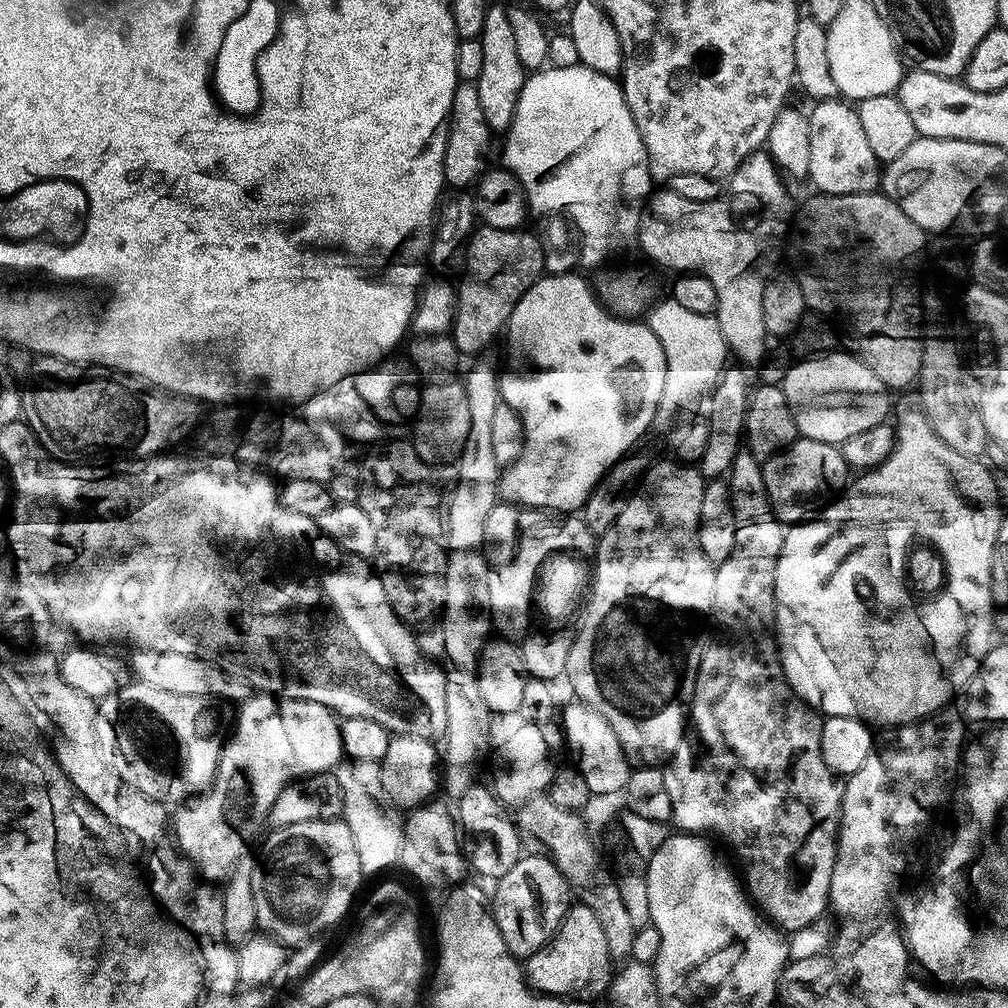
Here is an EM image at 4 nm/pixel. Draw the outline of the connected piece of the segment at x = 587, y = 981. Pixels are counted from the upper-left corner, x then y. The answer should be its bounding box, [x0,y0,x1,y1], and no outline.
[526,916,614,997]

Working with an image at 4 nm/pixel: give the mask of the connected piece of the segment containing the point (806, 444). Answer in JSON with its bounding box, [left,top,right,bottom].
[756,438,842,530]

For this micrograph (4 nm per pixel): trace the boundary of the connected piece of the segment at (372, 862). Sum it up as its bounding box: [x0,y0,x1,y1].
[336,762,404,878]

